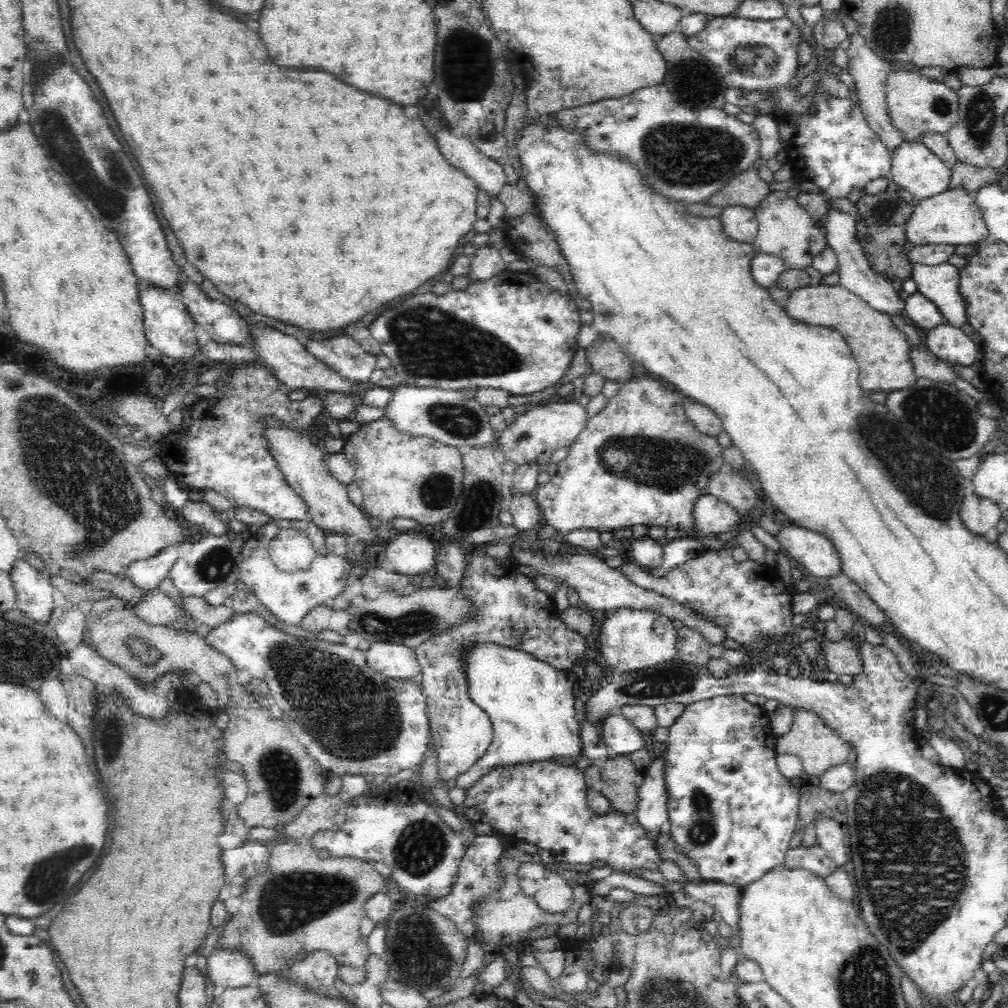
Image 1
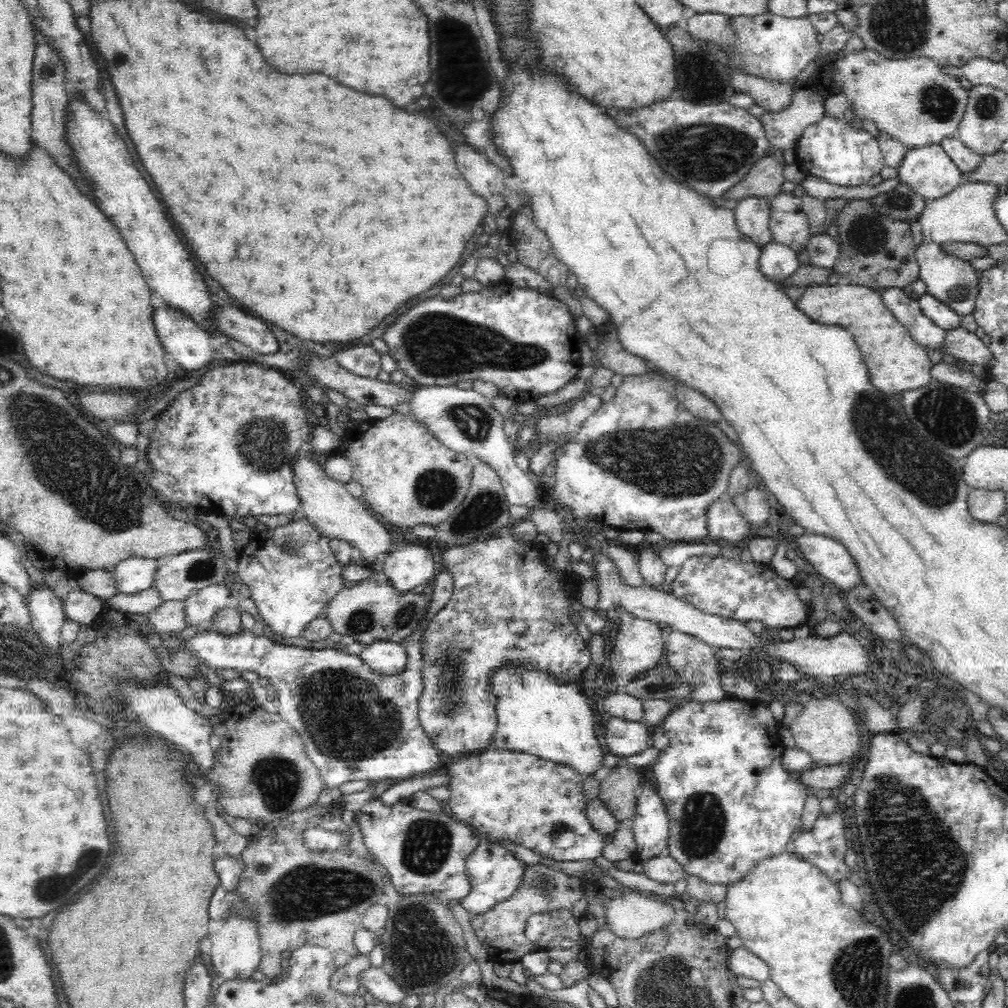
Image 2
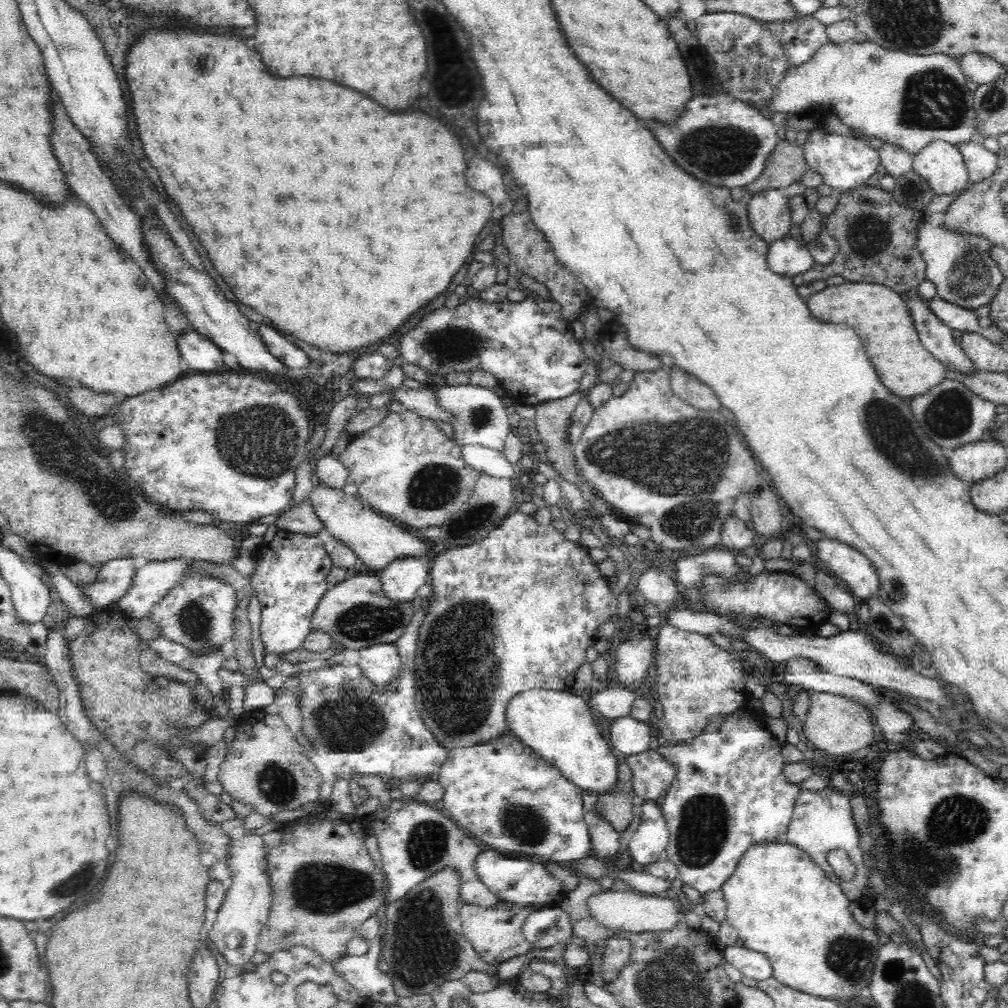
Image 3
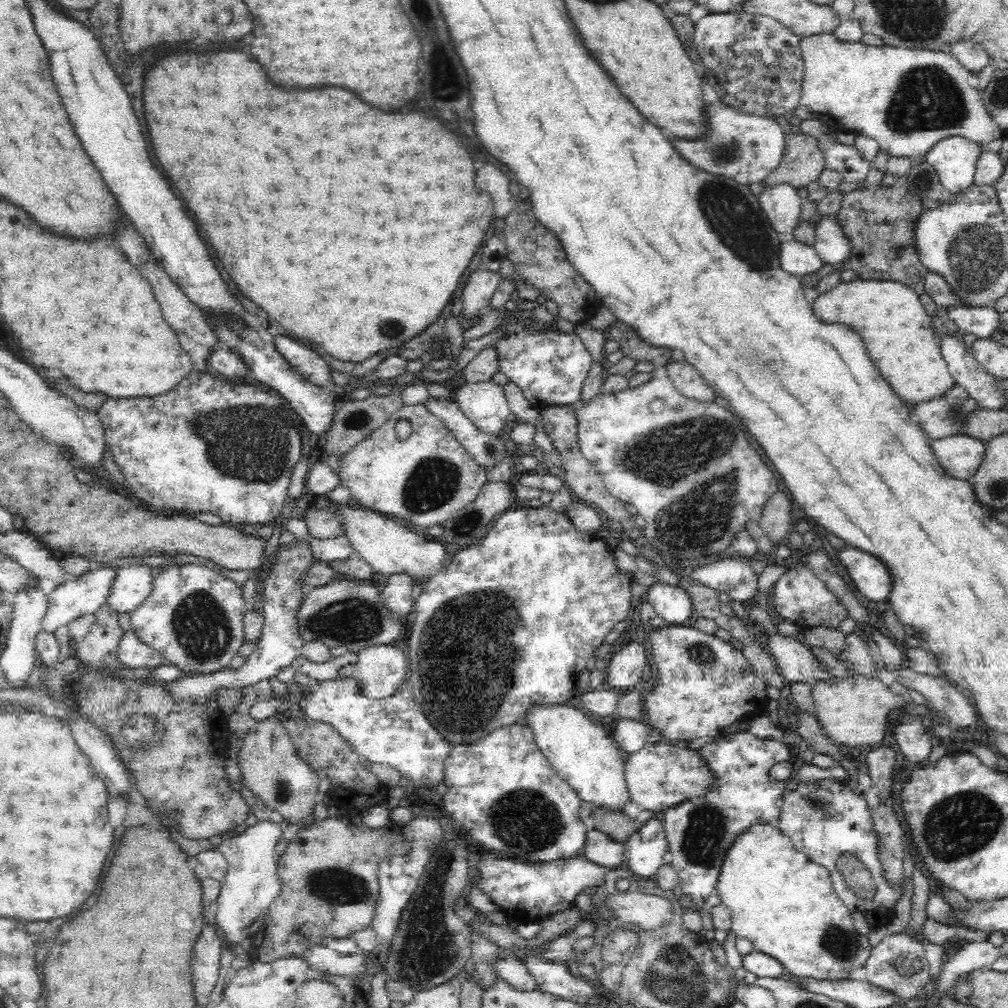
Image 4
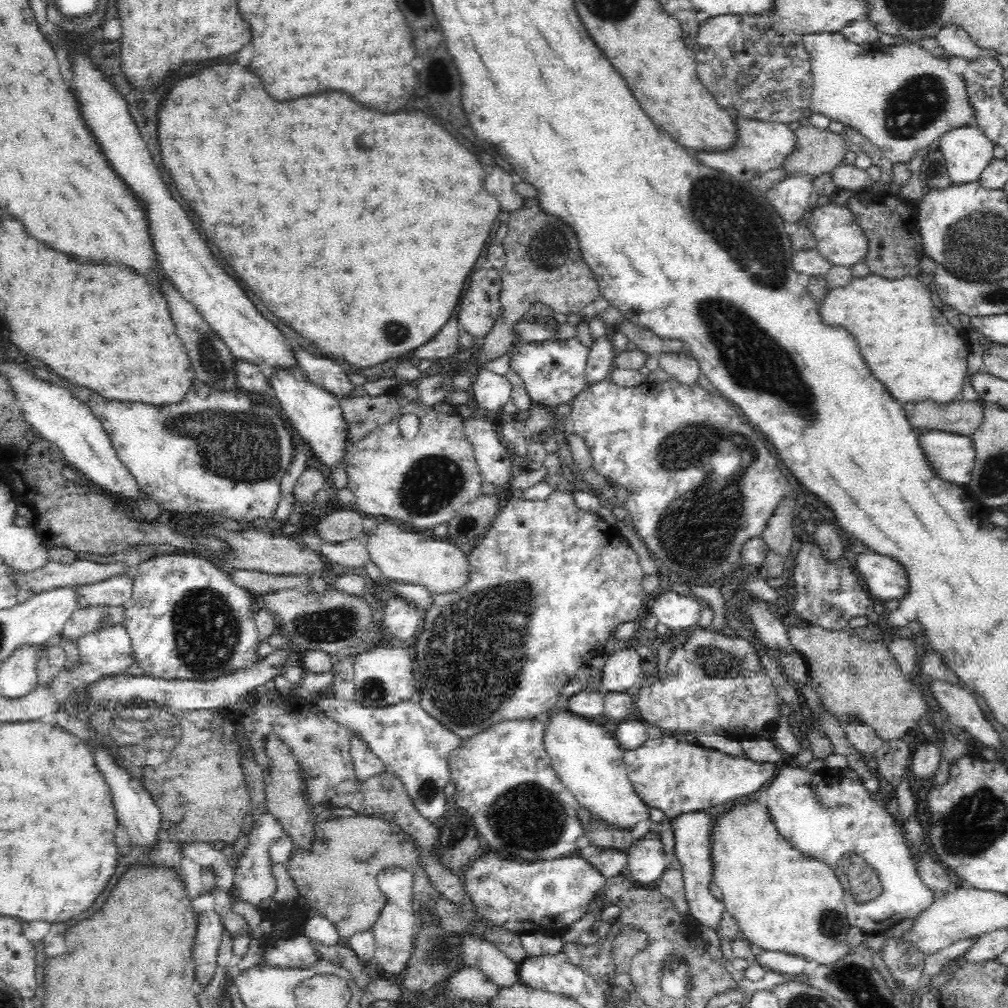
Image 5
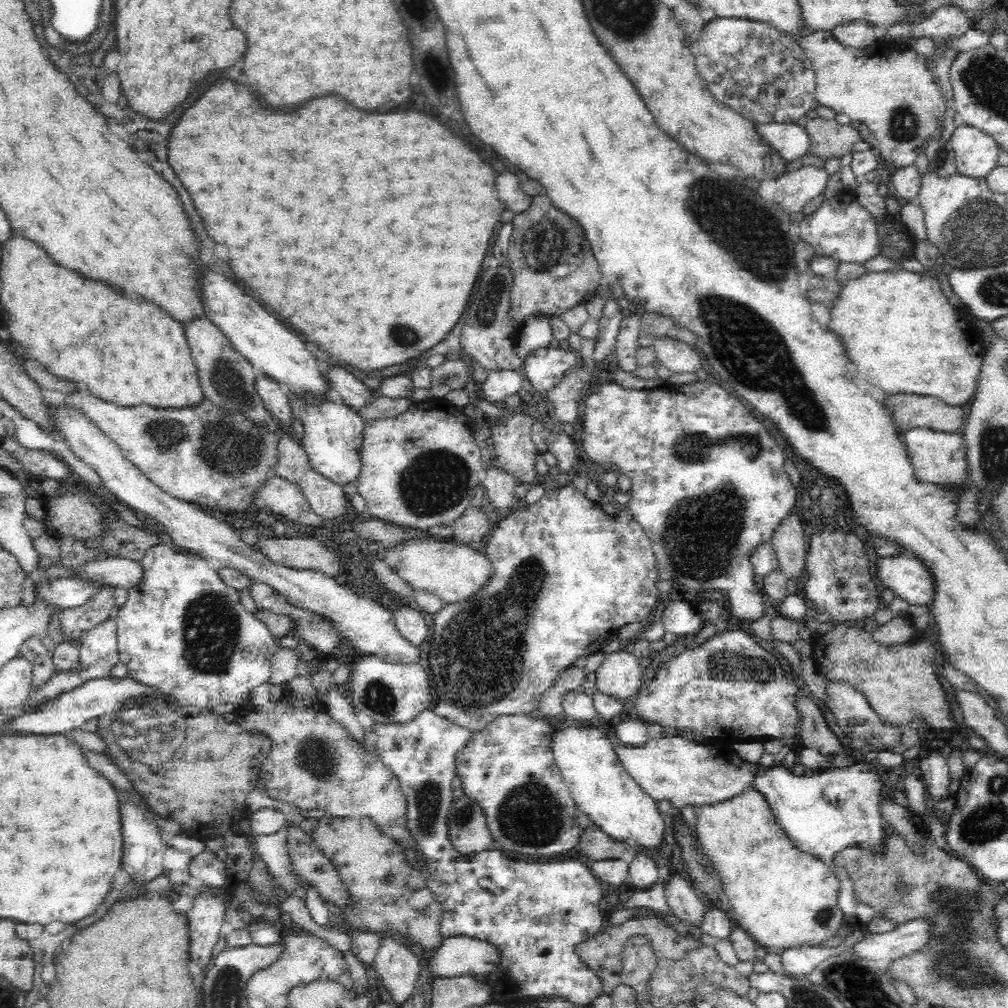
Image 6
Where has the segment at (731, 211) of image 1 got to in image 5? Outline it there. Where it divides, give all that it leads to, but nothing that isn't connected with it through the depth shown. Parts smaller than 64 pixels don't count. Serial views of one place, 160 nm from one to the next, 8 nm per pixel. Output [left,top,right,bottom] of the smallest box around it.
[766,174,815,223]

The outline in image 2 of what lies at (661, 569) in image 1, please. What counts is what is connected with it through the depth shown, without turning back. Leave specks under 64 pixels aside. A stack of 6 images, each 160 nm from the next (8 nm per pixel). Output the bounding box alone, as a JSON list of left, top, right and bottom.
[657,543,722,593]

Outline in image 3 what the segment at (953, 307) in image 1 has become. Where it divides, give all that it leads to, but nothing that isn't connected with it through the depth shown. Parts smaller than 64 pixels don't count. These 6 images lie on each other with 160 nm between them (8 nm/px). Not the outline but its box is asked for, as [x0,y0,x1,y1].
[917,222,1005,309]

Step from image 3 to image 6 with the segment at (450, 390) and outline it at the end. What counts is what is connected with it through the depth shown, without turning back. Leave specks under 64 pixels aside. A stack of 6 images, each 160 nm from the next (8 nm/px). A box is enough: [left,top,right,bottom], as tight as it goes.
[483,370,526,403]

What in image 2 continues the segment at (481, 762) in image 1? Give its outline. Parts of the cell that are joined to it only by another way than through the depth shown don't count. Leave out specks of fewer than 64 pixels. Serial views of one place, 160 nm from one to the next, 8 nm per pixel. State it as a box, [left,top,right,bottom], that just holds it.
[380,666,606,806]

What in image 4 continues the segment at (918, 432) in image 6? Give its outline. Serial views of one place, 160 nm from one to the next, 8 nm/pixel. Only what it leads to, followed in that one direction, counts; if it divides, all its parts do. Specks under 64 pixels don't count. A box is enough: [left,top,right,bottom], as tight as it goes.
[929,435,985,482]

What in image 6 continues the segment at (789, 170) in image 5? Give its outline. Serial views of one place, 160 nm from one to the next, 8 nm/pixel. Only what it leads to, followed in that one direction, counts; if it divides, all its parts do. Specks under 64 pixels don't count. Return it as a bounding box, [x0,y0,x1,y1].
[805,119,861,160]

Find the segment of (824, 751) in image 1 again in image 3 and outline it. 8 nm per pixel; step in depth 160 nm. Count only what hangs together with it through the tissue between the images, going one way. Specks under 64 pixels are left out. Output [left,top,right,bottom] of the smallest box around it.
[803,692,876,756]

